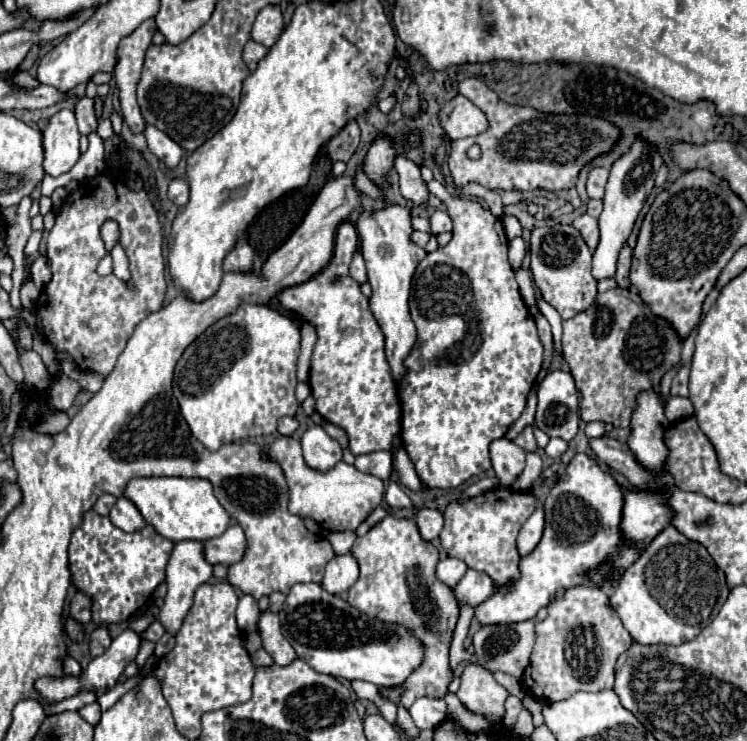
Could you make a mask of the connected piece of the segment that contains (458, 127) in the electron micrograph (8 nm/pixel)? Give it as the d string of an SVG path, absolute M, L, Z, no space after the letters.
M456 95L442 107L440 123L452 141L480 135L488 127L486 115L464 95Z

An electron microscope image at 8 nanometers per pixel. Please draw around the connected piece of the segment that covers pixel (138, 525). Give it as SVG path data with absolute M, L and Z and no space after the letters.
M120 497L118 499L118 503L110 509L110 515L108 517L110 517L110 521L118 529L122 529L126 533L134 533L134 531L140 531L140 529L146 527L144 517L136 509L136 505L130 499L126 499L126 497Z

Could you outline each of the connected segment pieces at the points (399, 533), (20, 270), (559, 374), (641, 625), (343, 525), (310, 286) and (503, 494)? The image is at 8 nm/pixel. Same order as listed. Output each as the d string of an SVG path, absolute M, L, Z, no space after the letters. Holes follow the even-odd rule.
M392 513L376 523L366 535L356 537L352 547L360 565L358 583L348 591L348 603L368 617L376 617L386 623L402 623L416 631L426 645L426 659L406 681L406 693L402 705L408 709L416 697L444 697L446 687L452 681L448 667L448 647L458 621L458 603L448 585L440 583L434 575L438 563L438 549L424 541L412 519L398 519Z
M24 197L18 205L18 215L14 219L14 223L8 227L8 239L6 239L6 247L8 247L8 253L12 255L14 259L14 275L12 275L12 281L14 281L14 289L10 291L10 303L16 311L22 311L22 303L20 303L20 283L22 283L22 277L24 277L24 245L32 233L32 227L30 227L30 217L28 217L28 211L30 211L30 205L32 205L32 197Z
M550 371L538 389L538 411L534 427L542 429L548 437L560 437L570 441L578 433L578 389L574 379L566 371Z
M664 527L652 543L642 551L626 573L620 577L618 587L610 593L610 605L620 615L632 639L640 645L682 645L692 641L728 599L728 585L724 571L716 567L708 551L686 539L676 527Z
M280 437L276 439L268 451L272 457L282 465L290 487L290 505L288 509L298 517L312 517L322 529L326 531L356 531L356 527L370 515L374 507L382 503L384 497L384 483L382 479L358 471L354 465L340 461L328 473L320 473L310 469L302 459L300 441L294 437Z
M344 221L336 231L332 261L312 279L286 287L278 299L284 309L306 319L318 331L310 363L310 385L316 397L316 411L326 421L346 431L350 453L364 455L392 449L392 441L400 433L402 411L384 355L384 335L372 317L360 285L348 277L348 267L356 251L358 233L350 221ZM334 275L340 275L338 283L332 283Z
M498 485L464 503L450 501L444 509L444 529L440 533L442 549L456 559L462 559L470 569L490 575L496 587L508 587L520 579L520 553L516 537L520 527L536 509L536 495L532 491L516 491Z

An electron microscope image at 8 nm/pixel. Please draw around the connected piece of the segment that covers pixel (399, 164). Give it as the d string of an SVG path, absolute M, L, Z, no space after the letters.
M400 155L400 157L396 157L394 169L400 175L400 191L402 191L404 199L414 201L414 205L426 203L426 199L428 199L430 193L428 193L426 181L420 175L420 165L414 163L414 161L410 161L408 157Z

